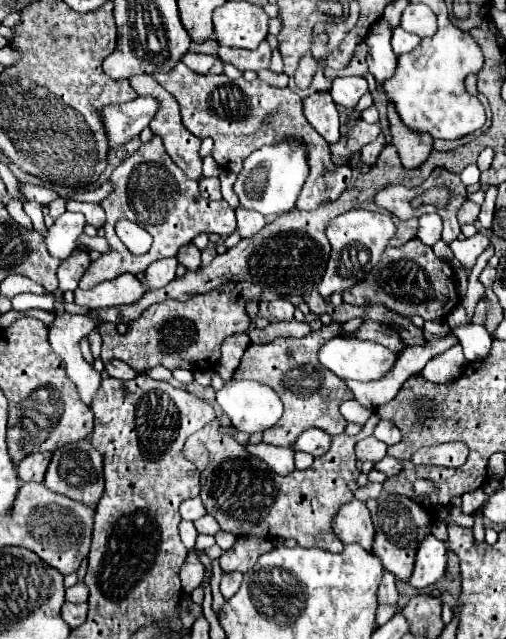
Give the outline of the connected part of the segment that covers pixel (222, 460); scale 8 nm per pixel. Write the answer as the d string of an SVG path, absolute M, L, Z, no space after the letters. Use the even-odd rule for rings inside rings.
M372 415L354 437L348 437L346 433L334 437L326 455L316 457L308 469L294 469L286 477L272 471L262 459L250 455L230 433L220 431L220 419L214 419L214 423L208 423L204 429L188 437L184 455L186 459L192 459L200 471L200 499L206 513L220 523L222 531L264 539L292 537L302 547L320 547L336 553L342 551L340 547L344 545L332 531L332 519L344 503L354 499L350 483L354 483L360 475L354 445L372 435L378 419L378 415Z

